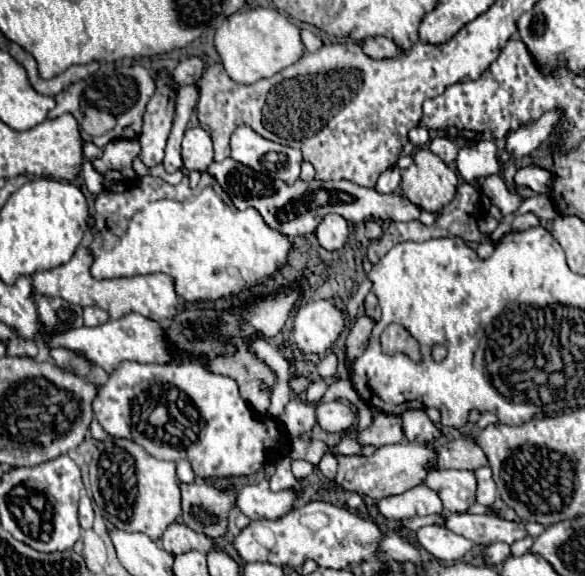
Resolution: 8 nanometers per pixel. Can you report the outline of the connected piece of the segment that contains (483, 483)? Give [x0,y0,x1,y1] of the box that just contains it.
[475,466,497,506]

